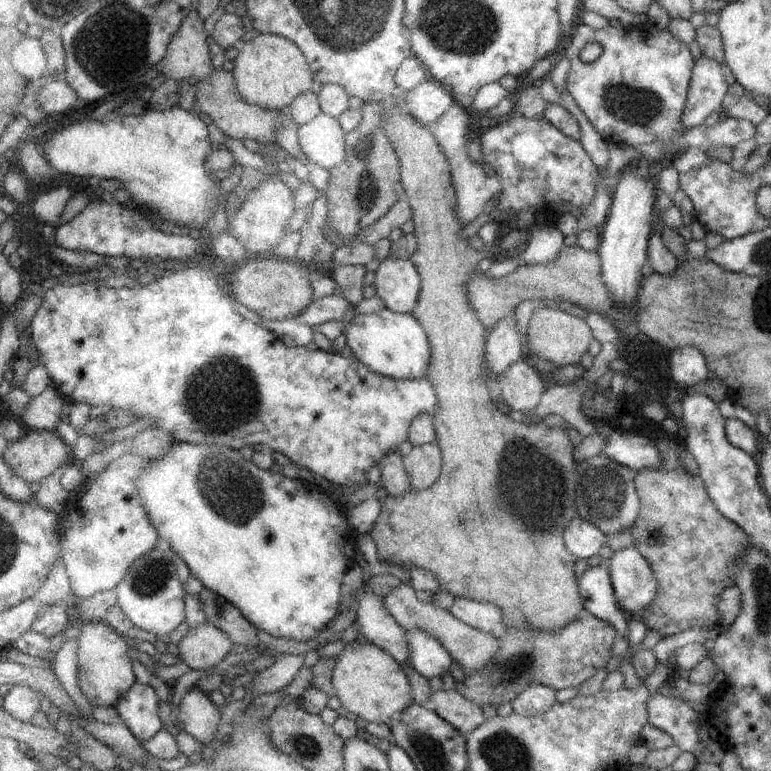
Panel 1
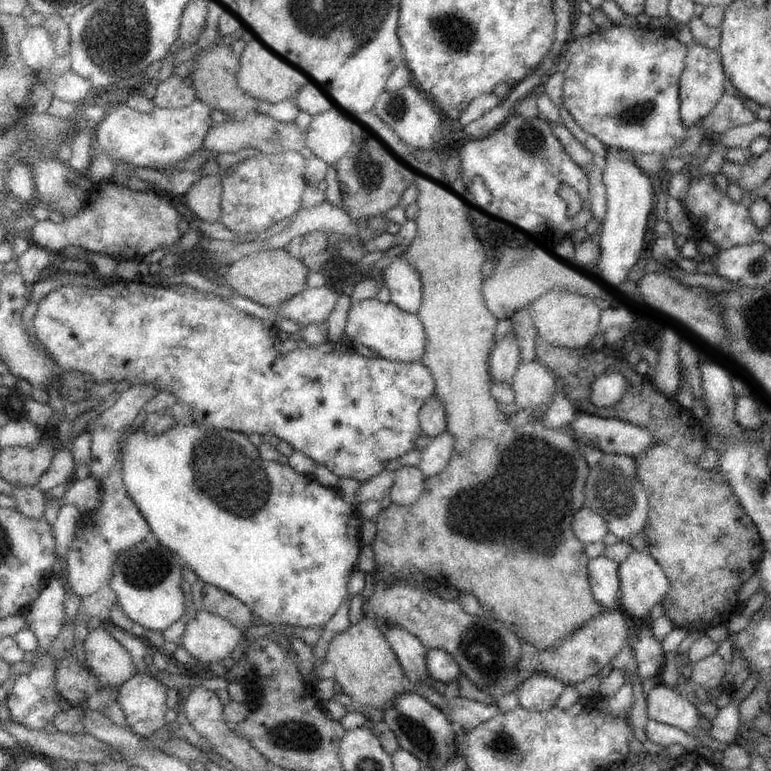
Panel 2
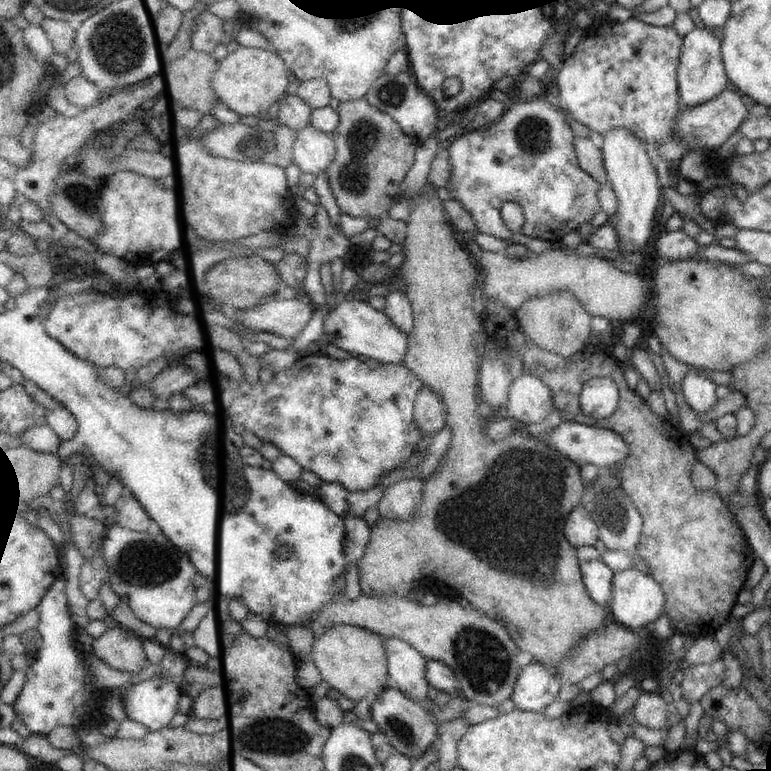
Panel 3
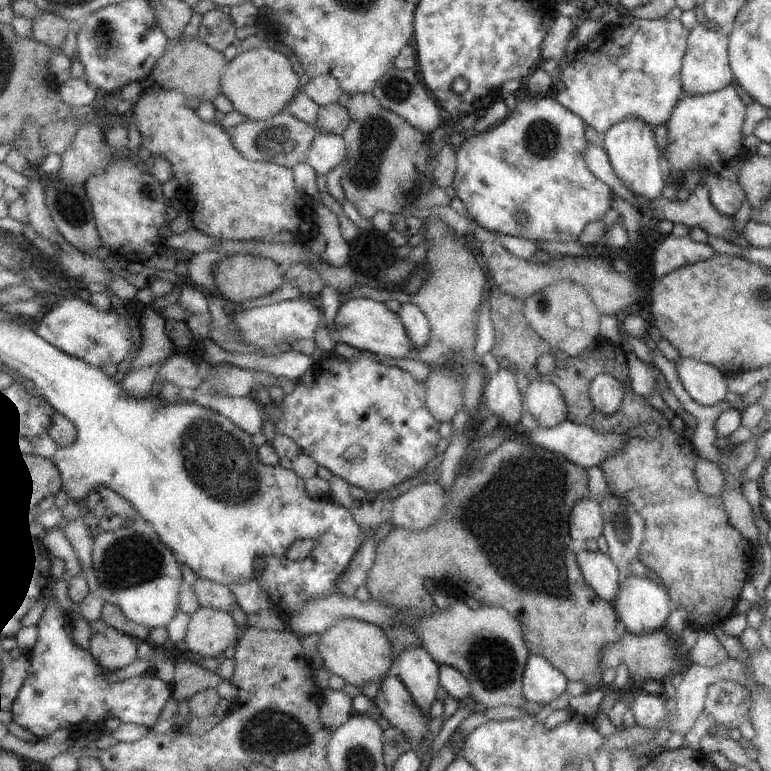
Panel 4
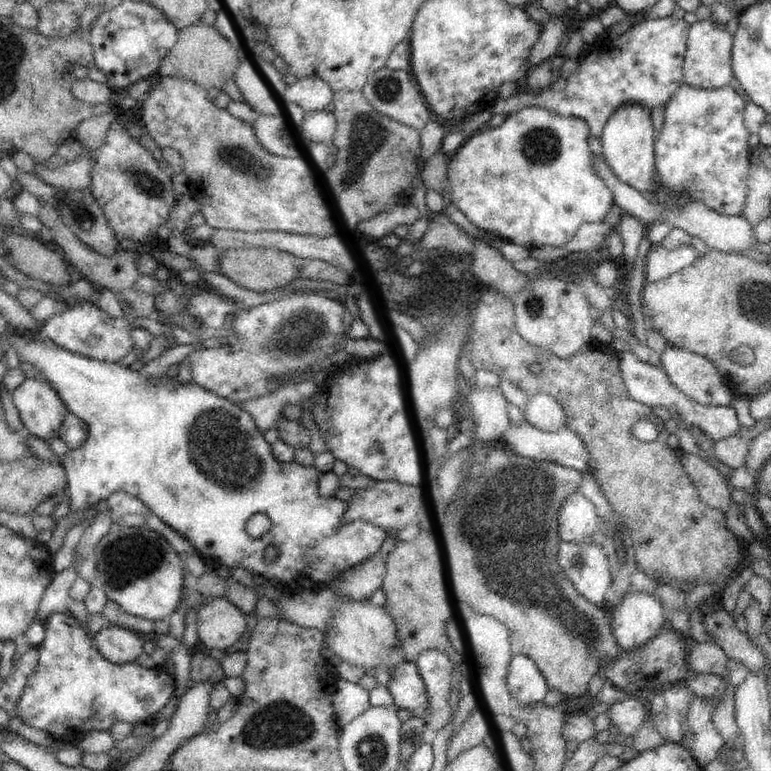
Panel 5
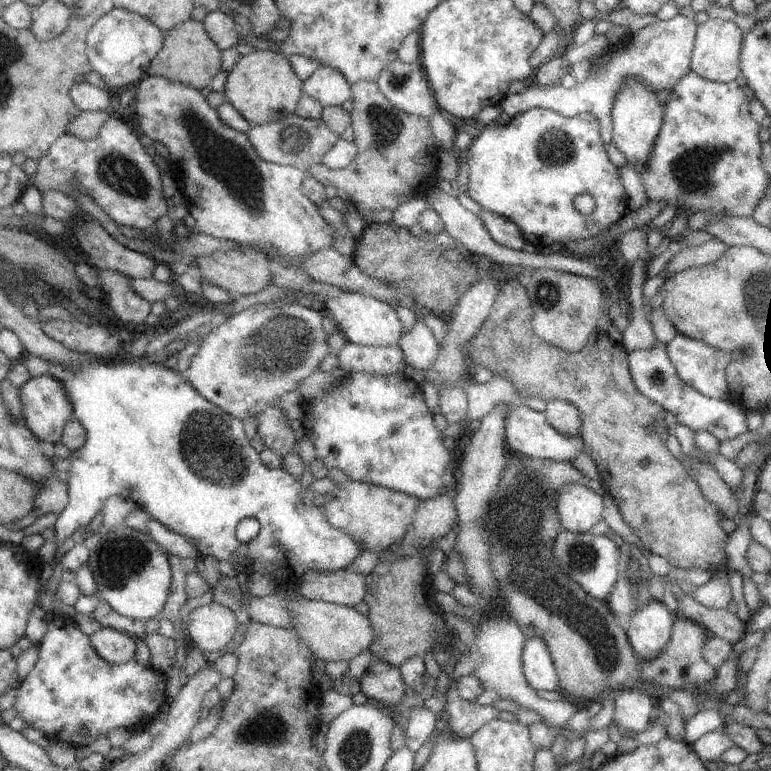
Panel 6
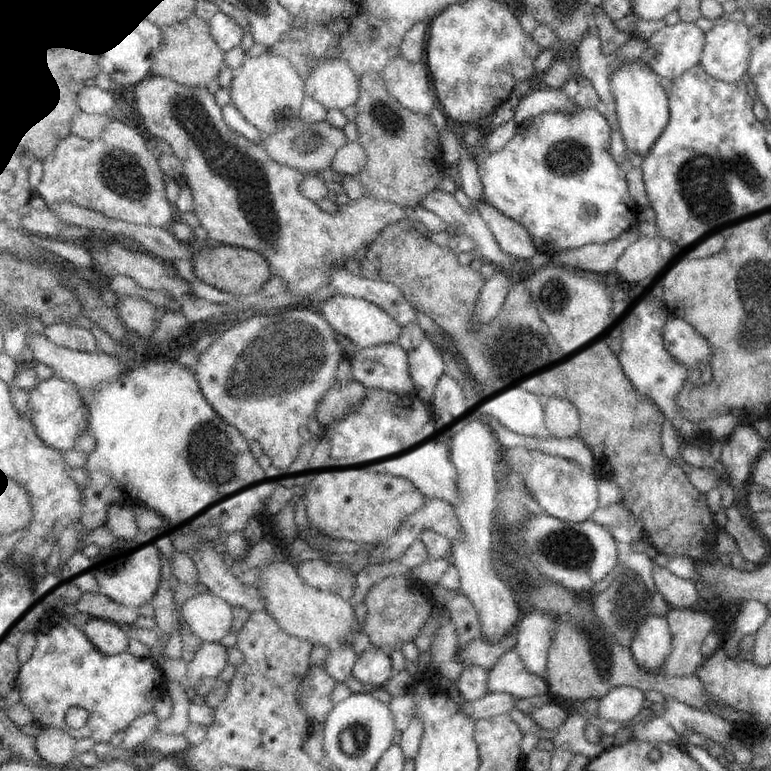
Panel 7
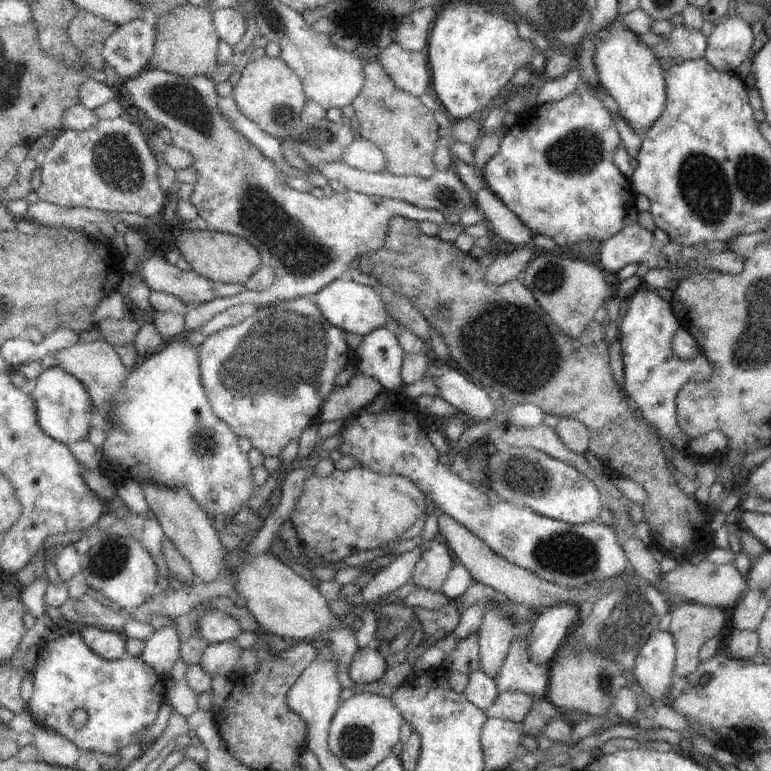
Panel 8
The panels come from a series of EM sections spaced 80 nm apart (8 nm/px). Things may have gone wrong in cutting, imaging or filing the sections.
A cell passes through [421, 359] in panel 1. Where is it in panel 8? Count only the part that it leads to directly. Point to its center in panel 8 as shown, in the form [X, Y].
[359, 309]

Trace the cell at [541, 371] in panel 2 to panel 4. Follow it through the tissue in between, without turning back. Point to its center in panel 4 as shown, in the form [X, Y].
[542, 400]

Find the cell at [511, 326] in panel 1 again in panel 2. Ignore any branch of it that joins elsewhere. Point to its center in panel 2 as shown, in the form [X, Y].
[505, 357]

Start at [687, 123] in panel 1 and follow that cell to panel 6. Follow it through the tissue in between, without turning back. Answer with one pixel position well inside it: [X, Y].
[715, 56]

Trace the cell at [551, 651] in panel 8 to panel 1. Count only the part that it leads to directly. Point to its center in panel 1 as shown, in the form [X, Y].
[536, 700]

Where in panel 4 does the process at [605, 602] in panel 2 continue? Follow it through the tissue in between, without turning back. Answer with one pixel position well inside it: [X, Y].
[598, 570]

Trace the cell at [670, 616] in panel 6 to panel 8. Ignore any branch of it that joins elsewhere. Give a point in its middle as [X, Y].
[654, 666]

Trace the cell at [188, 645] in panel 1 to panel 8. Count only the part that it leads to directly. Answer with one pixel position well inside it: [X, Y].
[217, 627]

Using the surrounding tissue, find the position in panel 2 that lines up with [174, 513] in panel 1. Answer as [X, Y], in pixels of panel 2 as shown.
[176, 510]

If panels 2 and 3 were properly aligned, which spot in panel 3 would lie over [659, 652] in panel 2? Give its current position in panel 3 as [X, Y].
[651, 657]

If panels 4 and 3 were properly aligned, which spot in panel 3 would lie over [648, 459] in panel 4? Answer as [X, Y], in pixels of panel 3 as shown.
[644, 459]

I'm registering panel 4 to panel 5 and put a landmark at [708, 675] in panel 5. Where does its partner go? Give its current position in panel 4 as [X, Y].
[717, 672]

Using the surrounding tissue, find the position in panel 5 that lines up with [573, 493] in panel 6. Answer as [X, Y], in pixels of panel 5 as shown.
[565, 496]

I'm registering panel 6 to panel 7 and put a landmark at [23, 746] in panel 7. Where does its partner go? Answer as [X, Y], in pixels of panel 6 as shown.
[27, 754]

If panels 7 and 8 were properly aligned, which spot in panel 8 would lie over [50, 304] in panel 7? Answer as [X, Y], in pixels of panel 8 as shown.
[47, 298]

